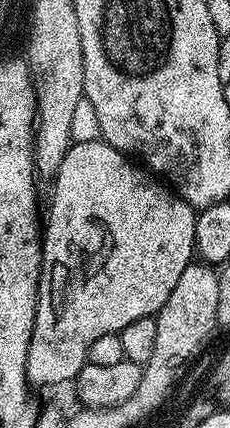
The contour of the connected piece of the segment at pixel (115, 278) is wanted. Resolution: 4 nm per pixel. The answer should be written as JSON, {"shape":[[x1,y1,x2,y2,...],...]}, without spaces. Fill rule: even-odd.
{"shape":[[106,141,73,142,58,168,54,185,56,187,52,190,52,203,48,206,48,223,45,226,43,223,42,226,40,287,36,293,34,328,26,352,26,376,33,387,52,386,55,382,71,383,79,376,82,367,88,365,88,349,90,344,94,344,94,340,98,340,102,336,119,334,122,328,126,328,126,324,134,324,134,320,155,316,162,308,162,304,166,304,170,292,174,292,174,287,178,285,178,279,181,278,182,272,186,272,186,268,194,261,194,255,196,254,194,228,196,227,197,211,185,198,181,198,175,190,169,188,163,181,153,177,143,165,137,164,122,151,115,150]]}

